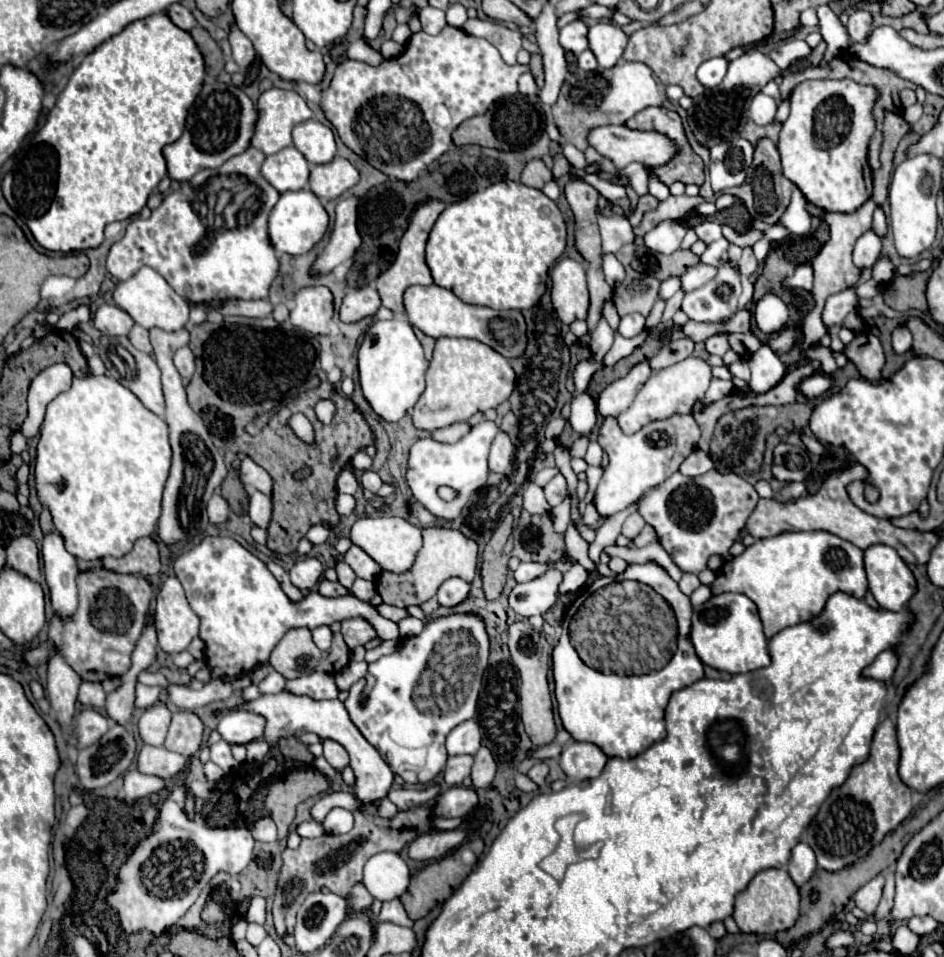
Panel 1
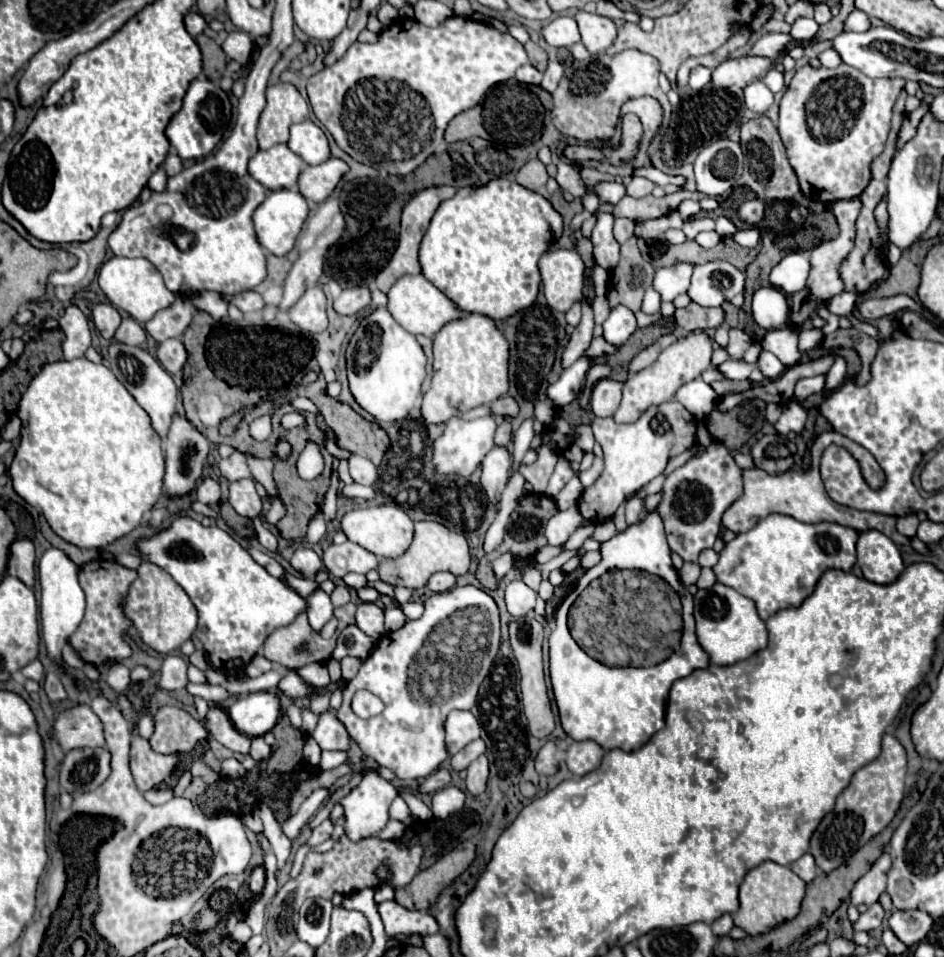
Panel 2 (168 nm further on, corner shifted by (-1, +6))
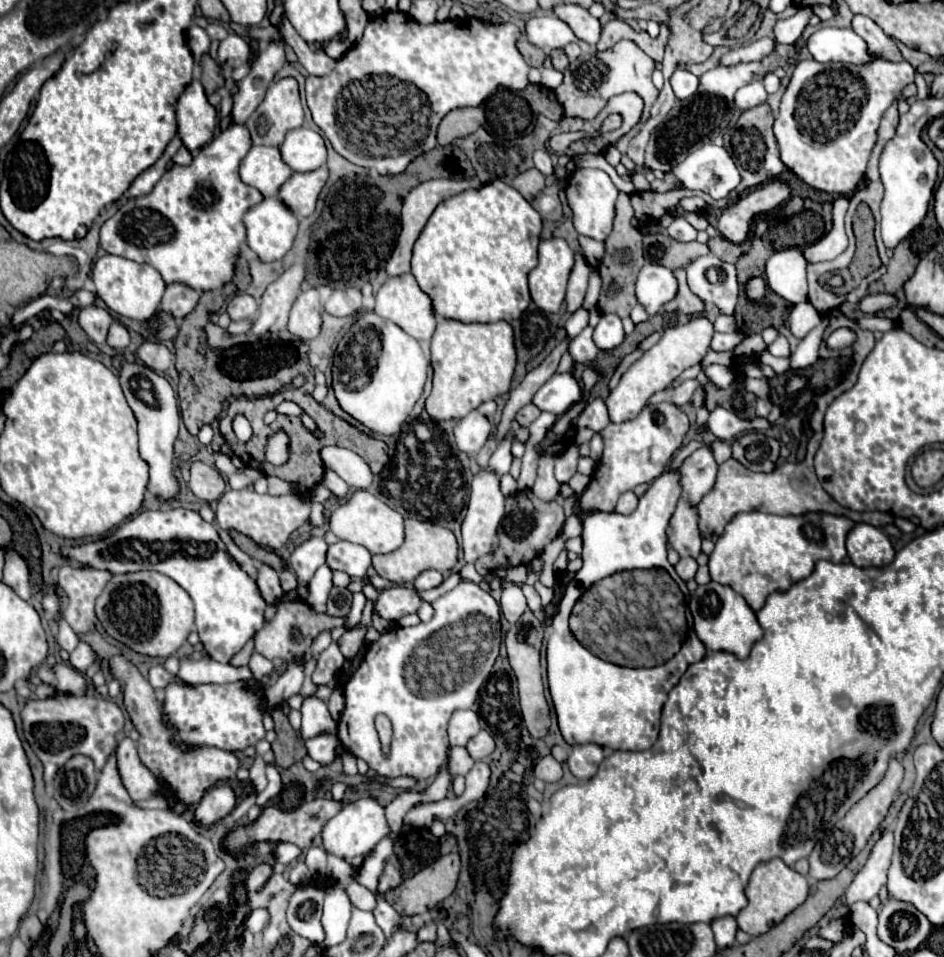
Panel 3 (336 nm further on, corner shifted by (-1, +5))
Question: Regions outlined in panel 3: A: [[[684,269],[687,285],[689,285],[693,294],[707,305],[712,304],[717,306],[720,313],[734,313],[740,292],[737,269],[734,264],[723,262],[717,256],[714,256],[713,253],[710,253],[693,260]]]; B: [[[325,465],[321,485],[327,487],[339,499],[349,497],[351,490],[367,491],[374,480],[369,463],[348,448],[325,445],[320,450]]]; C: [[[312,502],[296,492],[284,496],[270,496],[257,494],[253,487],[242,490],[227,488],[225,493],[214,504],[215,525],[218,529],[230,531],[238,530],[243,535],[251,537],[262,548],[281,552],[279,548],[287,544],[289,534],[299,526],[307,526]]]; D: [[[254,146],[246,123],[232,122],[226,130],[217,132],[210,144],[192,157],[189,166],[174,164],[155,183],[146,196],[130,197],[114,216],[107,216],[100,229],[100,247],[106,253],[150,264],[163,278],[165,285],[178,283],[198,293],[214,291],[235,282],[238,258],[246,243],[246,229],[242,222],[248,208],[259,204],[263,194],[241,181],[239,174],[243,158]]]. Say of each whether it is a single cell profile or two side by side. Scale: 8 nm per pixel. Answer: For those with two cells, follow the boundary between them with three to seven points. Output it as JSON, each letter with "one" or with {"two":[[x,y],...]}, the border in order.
{"A":"one","B":{"two":[[325,469],[332,469],[350,488]]},"C":"one","D":"one"}

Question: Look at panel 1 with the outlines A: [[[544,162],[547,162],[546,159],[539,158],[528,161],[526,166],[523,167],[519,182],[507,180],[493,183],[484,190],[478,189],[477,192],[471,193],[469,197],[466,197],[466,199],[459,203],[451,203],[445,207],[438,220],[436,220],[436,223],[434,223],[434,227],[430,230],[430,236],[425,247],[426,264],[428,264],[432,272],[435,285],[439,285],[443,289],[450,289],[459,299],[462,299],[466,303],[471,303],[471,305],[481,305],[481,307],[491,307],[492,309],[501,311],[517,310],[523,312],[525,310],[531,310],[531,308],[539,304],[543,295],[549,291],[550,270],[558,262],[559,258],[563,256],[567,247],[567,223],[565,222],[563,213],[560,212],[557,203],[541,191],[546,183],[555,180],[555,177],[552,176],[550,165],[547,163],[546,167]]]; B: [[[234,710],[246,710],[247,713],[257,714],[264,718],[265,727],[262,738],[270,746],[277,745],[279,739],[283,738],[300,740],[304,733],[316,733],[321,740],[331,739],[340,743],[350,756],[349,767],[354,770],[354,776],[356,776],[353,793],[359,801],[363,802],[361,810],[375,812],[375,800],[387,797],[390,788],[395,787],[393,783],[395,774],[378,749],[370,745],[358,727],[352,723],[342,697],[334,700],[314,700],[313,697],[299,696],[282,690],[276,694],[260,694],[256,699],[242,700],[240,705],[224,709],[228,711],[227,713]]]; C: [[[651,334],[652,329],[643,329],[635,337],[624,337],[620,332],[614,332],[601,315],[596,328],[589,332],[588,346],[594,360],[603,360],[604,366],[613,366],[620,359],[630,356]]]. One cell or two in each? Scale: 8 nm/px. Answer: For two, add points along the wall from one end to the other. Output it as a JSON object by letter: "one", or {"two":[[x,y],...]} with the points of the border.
{"A":{"two":[[519,182],[521,181],[524,184],[541,189]]},"B":"one","C":{"two":[[615,332],[611,347],[605,353],[603,359]]}}

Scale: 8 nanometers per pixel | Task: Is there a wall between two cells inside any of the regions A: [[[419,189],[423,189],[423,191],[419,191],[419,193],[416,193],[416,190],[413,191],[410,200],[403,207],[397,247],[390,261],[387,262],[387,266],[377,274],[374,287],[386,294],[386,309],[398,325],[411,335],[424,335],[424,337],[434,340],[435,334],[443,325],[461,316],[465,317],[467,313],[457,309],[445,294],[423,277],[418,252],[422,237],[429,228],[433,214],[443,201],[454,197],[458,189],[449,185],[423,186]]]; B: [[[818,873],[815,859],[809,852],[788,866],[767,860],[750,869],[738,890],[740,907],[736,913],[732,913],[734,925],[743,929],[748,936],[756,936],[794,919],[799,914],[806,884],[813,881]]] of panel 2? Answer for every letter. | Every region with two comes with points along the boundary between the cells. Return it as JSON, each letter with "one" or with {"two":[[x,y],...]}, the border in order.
{"A":{"two":[[420,274],[403,274],[385,293]]},"B":{"two":[[787,866],[797,874],[806,883]]}}

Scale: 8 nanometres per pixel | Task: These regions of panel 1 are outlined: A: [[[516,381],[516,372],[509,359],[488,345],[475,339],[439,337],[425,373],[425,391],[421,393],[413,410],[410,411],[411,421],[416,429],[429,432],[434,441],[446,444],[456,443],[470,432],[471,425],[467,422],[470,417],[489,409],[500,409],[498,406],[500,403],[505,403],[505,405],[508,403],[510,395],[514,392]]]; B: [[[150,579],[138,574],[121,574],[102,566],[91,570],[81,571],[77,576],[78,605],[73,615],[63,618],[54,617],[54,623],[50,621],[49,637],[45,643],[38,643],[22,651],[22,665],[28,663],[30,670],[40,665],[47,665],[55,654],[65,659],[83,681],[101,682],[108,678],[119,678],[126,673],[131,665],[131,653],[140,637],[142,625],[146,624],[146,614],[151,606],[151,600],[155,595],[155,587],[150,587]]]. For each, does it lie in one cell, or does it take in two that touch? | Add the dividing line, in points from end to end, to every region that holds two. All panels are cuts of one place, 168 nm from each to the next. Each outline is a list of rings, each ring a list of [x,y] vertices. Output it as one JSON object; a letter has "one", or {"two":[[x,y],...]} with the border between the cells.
{"A":{"two":[[466,422],[454,422],[436,428],[430,433]]},"B":"one"}

